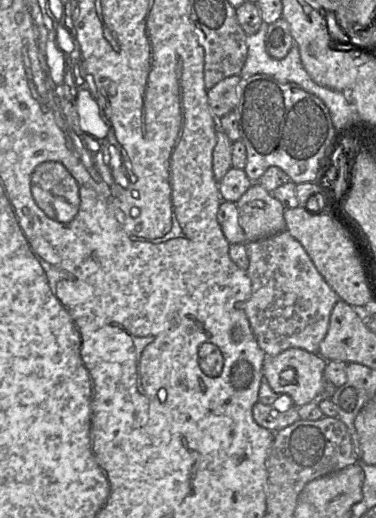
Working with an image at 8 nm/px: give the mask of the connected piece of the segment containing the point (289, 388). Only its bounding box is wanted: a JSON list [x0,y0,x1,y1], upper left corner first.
[263,348,327,407]

